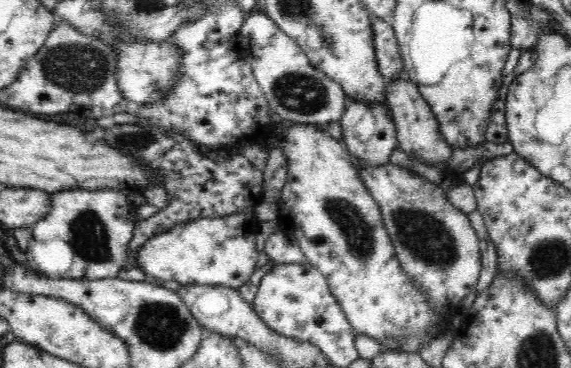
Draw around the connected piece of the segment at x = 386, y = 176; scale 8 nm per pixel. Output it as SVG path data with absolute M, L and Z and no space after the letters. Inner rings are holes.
M352 161L363 184L379 204L404 274L417 284L432 307L455 307L459 313L461 301L475 291L482 267L479 236L468 214L453 207L443 188L407 168L390 162L372 167L364 161Z

